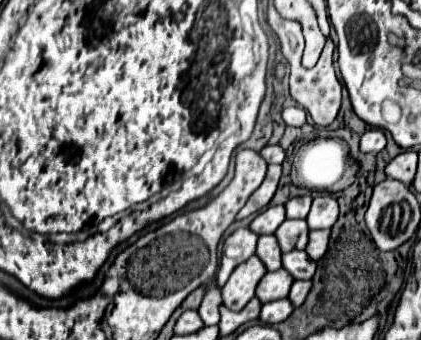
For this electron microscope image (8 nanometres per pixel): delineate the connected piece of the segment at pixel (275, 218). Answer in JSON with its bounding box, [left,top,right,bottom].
[251,206,285,234]

